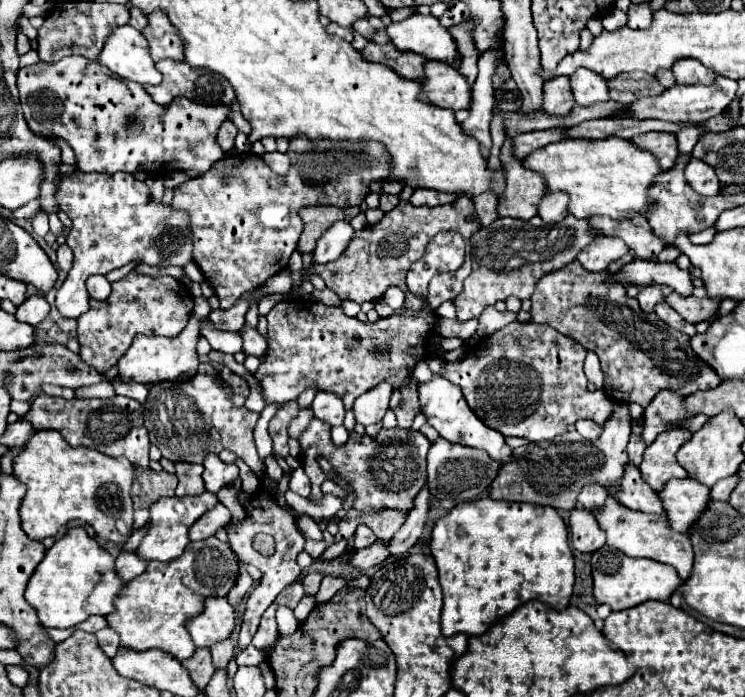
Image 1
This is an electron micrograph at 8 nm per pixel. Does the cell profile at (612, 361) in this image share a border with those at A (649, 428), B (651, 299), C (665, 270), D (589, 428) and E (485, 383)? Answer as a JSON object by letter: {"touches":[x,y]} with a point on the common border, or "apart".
{"A":{"touches":[664,389]},"B":{"touches":[642,309]},"C":{"touches":[611,284]},"D":"apart","E":{"touches":[560,334]}}

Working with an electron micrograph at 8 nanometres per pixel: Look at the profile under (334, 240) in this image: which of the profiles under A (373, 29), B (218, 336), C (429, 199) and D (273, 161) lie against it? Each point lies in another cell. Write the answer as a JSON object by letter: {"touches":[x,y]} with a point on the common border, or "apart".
{"A":"apart","B":"apart","C":"apart","D":"apart"}

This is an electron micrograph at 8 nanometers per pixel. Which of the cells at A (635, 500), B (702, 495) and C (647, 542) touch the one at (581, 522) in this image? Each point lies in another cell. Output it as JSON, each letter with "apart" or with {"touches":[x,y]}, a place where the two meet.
{"A":"apart","B":"apart","C":{"touches":[601,527]}}

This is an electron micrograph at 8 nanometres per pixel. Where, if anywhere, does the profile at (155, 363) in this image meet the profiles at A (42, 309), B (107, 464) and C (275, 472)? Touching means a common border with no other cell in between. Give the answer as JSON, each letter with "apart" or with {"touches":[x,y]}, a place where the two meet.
{"A":"apart","B":"apart","C":"apart"}

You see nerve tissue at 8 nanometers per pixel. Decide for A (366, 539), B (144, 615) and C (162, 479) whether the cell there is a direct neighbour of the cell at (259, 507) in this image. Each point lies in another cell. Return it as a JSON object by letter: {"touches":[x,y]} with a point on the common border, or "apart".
{"A":"apart","B":{"touches":[233,550]},"C":"apart"}

